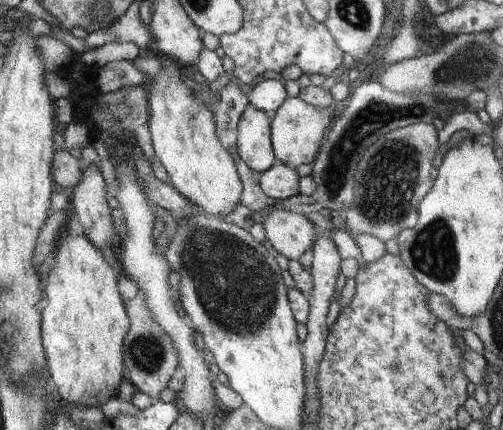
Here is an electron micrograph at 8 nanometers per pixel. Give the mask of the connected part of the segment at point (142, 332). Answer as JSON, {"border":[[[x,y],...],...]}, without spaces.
{"border":[[[139,291],[124,304],[129,319],[129,332],[123,343],[125,378],[147,401],[156,401],[160,392],[168,387],[170,380],[179,375],[175,345],[172,338],[152,319],[144,292]]]}

